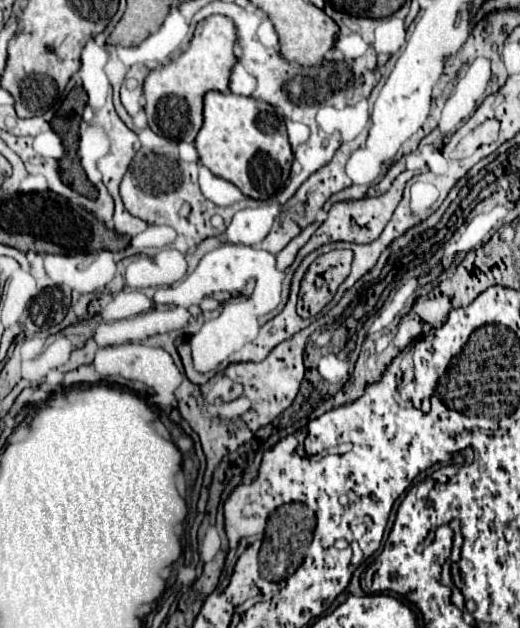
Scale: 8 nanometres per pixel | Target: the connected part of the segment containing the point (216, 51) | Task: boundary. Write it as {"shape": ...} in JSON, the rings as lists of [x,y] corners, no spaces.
{"shape":[[[210,16],[198,22],[190,48],[166,66],[150,70],[144,80],[146,116],[150,128],[172,142],[194,142],[202,126],[202,98],[208,90],[228,92],[230,70],[236,64],[234,56],[236,26],[226,16]]]}

